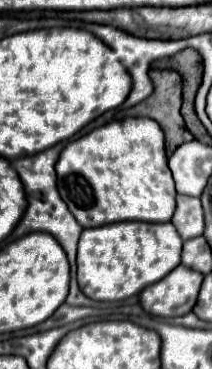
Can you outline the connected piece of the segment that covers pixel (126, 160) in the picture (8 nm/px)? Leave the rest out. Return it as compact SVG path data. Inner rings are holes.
M126 117L122 121L106 123L88 135L70 141L56 163L58 193L68 205L70 213L82 227L100 227L116 221L150 221L164 223L172 219L176 207L174 179L168 169L164 151L164 133L154 119L148 117Z

